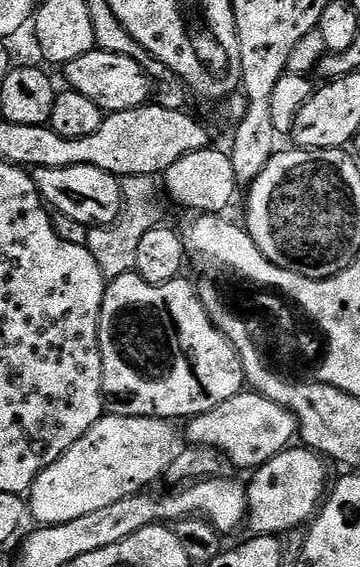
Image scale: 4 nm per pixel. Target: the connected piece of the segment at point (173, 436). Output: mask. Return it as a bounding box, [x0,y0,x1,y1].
[29,416,181,527]

